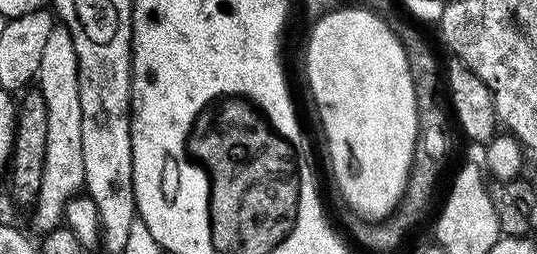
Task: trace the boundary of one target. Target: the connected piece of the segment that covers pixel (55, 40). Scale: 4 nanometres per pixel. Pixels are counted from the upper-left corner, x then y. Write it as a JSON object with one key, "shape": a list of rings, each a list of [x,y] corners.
{"shape":[[[56,25],[51,31],[43,61],[39,61],[36,82],[46,98],[48,128],[42,184],[31,212],[34,229],[44,233],[54,231],[64,220],[67,201],[85,185],[83,140],[79,134],[79,121],[83,121],[83,109],[79,109],[79,61],[75,41],[64,25]]]}

